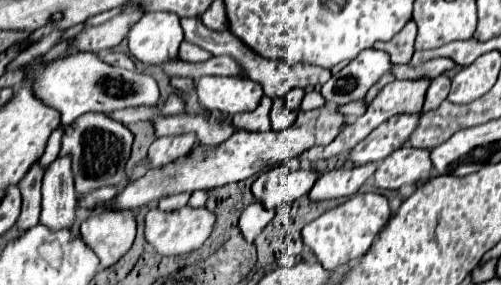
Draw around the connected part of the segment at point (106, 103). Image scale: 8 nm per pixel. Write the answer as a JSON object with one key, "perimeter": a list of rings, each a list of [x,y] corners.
{"perimeter":[[[78,51],[68,53],[64,57],[56,57],[46,61],[44,55],[32,59],[28,65],[22,67],[24,81],[32,83],[34,95],[60,111],[62,125],[70,125],[76,117],[88,111],[98,113],[112,113],[114,109],[136,107],[136,105],[156,105],[158,103],[158,83],[152,75],[126,71],[114,65],[108,65],[100,59],[98,53],[92,51]]]}

